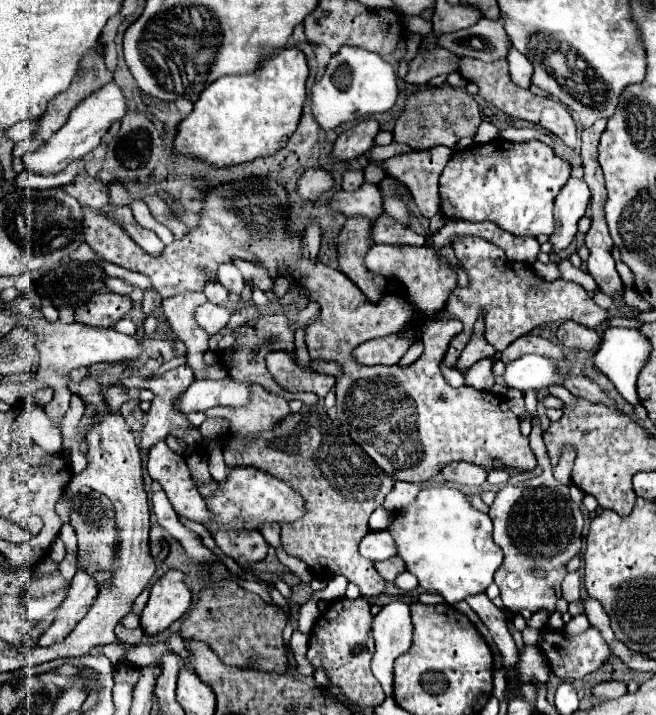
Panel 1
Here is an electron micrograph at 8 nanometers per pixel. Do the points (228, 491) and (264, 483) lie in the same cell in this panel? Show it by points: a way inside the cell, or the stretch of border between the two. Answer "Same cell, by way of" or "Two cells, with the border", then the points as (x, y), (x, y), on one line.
Same cell, by way of (246, 498)

